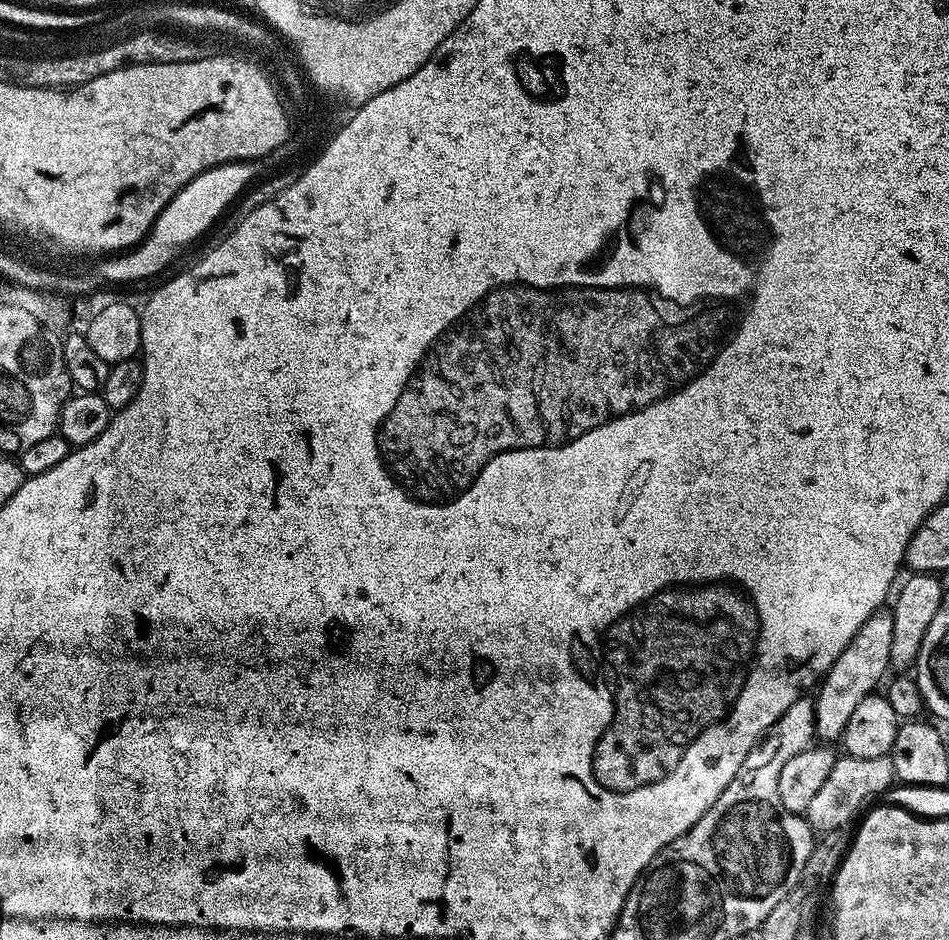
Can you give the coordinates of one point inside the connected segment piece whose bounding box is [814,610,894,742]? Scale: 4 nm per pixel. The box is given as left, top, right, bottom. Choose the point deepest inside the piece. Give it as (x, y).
(855, 671)

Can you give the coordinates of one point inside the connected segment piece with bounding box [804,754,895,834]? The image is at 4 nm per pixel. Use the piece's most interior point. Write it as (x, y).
(852, 782)

